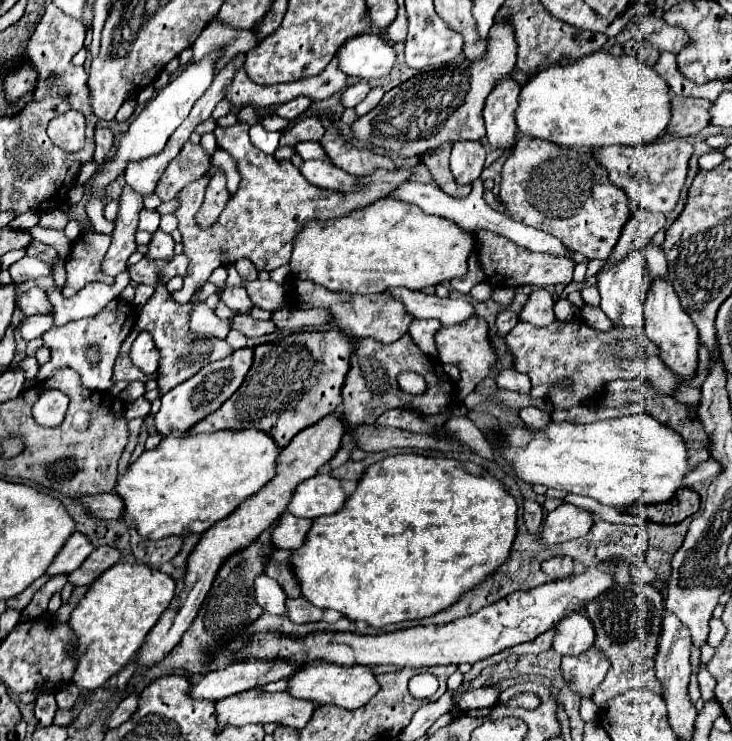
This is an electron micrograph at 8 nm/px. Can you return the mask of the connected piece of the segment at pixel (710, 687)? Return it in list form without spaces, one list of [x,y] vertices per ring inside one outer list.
[[[700,665],[700,671],[698,671],[696,677],[698,677],[702,701],[712,701],[714,699],[714,677],[702,665]]]

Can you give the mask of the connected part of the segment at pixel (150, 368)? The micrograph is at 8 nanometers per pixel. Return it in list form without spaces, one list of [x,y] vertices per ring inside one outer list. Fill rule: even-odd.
[[[140,333],[130,351],[132,365],[138,367],[144,375],[152,375],[158,369],[158,353],[150,333]]]

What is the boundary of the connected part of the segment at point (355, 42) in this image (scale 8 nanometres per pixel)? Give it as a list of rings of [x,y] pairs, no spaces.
[[[358,35],[348,41],[338,51],[340,69],[350,77],[360,79],[380,79],[390,73],[396,63],[396,51],[380,35]]]

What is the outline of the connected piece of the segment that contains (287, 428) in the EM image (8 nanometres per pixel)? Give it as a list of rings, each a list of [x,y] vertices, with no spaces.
[[[332,327],[328,331],[290,333],[278,343],[254,347],[254,363],[240,389],[216,413],[200,421],[192,433],[252,427],[270,433],[280,447],[286,447],[298,431],[334,413],[342,403],[342,387],[350,369],[354,345],[356,341]]]

